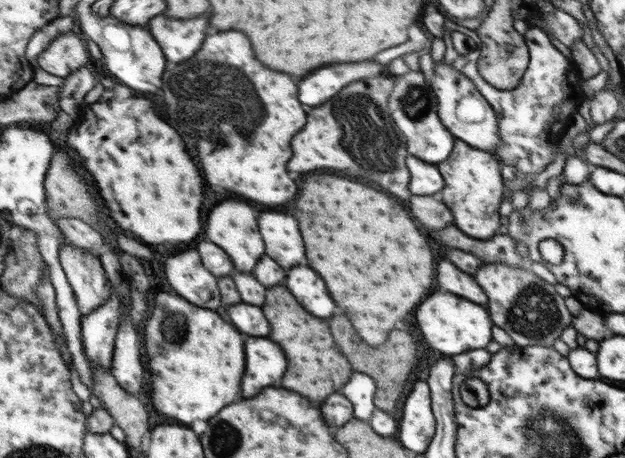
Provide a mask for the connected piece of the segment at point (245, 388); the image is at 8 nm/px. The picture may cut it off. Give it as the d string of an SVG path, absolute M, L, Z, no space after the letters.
M268 338L246 340L246 374L242 378L242 396L252 398L266 386L272 386L286 372L282 348Z

